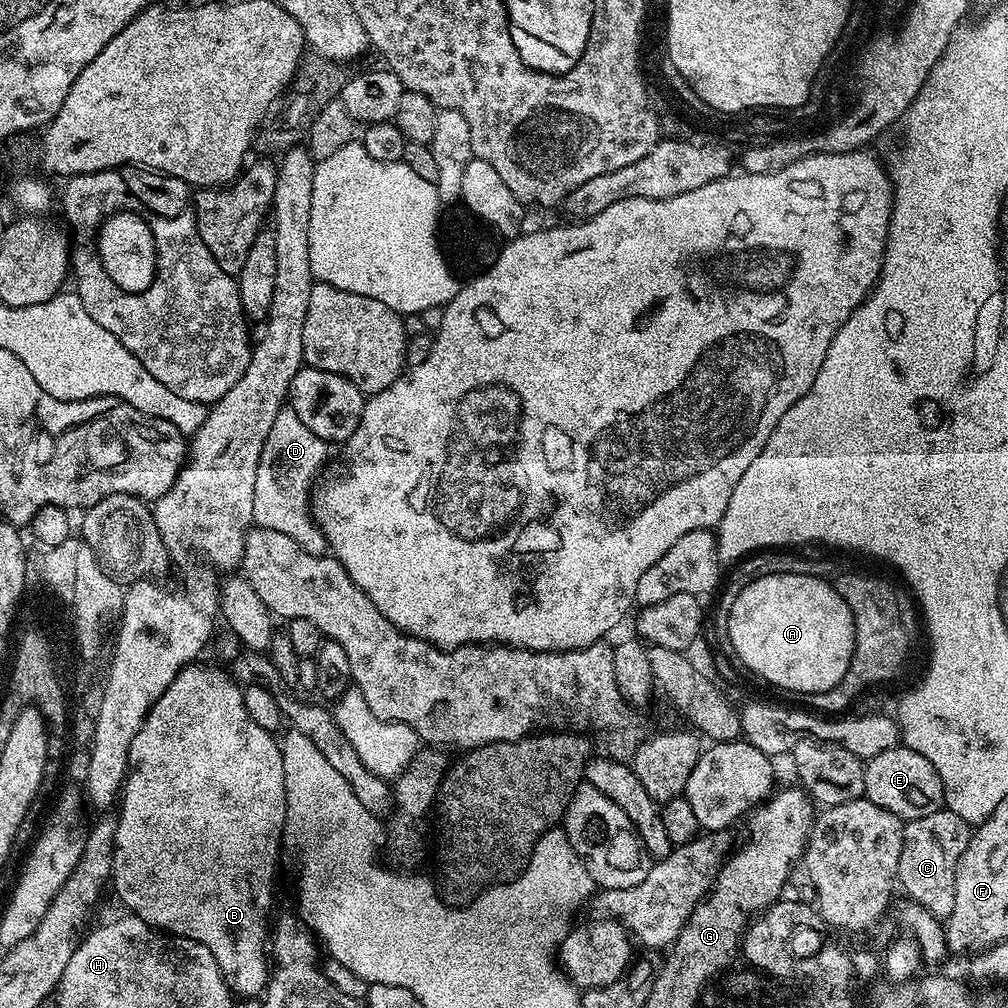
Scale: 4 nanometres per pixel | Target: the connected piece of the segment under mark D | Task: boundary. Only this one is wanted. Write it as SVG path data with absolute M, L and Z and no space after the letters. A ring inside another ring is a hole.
M286 404L280 408L266 436L254 480L253 523L260 528L289 534L307 553L315 556L323 555L328 548L324 532L317 527L310 507L314 483L327 461L326 450L328 444L308 429Z

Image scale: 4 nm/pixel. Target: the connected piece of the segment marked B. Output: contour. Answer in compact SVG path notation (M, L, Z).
M193 662L188 667L183 668L174 678L174 682L170 682L170 686L166 689L158 699L154 702L151 710L146 714L146 718L142 722L142 726L138 730L138 734L134 734L134 742L130 742L130 754L128 755L128 774L124 777L122 785L122 795L118 800L118 808L120 804L120 812L116 816L116 845L114 846L114 866L110 877L111 887L116 887L116 892L120 895L120 900L125 904L127 911L131 915L137 916L140 920L144 920L151 928L163 930L174 936L185 936L194 942L202 942L206 946L206 950L210 950L215 954L218 966L222 970L225 982L232 989L233 993L240 998L256 998L261 995L268 987L270 979L270 956L266 951L266 945L270 940L270 920L268 924L268 915L272 912L272 879L276 876L276 859L280 856L280 848L282 849L282 841L284 839L284 819L286 818L286 782L284 781L284 771L282 770L282 754L280 753L280 745L277 737L273 733L262 730L262 726L258 726L258 722L254 722L252 717L248 715L246 710L246 702L244 701L244 688L236 685L226 673L220 668L211 668L208 664L200 664L201 662Z

